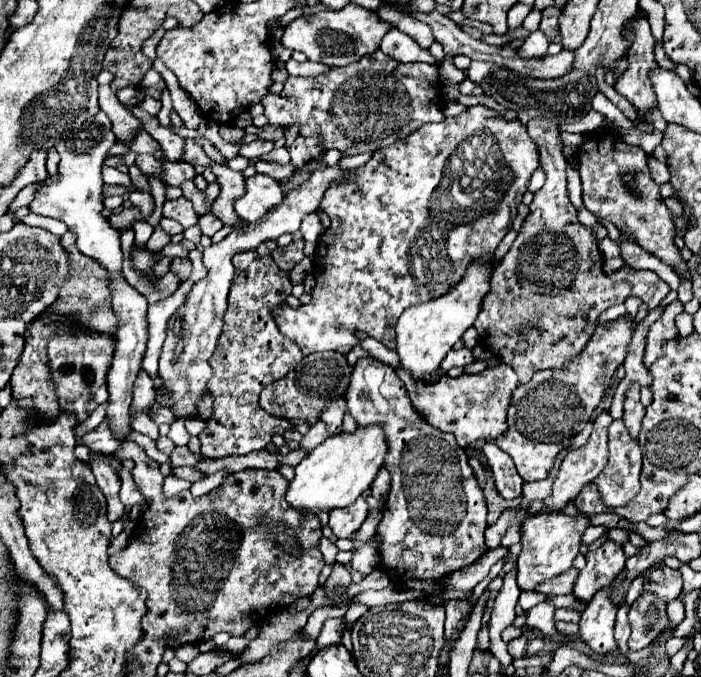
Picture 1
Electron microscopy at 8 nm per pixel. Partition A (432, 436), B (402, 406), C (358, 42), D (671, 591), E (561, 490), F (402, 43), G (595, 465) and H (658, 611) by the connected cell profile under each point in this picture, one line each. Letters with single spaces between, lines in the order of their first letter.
A B
C
D
E G
F
H

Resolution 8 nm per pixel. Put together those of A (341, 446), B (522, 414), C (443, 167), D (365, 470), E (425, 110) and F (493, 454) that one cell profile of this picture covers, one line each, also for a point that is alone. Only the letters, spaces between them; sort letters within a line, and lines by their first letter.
A D
B
C
E
F

